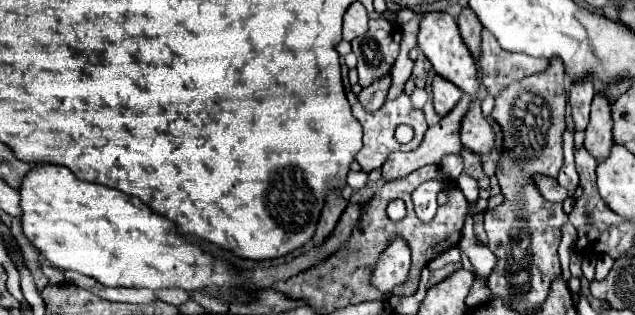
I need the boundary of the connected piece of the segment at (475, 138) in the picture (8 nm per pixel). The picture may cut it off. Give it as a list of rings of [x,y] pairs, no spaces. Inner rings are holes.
[[[474,98],[468,106],[468,112],[464,114],[460,126],[460,140],[466,148],[470,148],[476,154],[486,154],[494,148],[494,130],[490,122],[482,116],[480,98]]]

